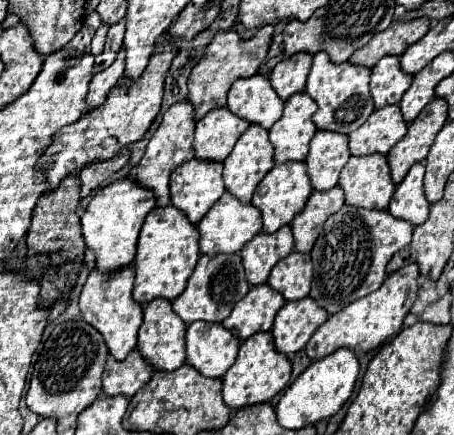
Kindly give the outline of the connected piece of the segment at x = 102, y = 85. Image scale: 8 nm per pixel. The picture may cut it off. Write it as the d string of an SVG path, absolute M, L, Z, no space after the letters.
M123 49L111 67L107 67L105 71L97 73L91 79L87 93L87 109L95 109L103 99L107 99L107 91L111 91L111 87L119 83L121 75L123 75Z

